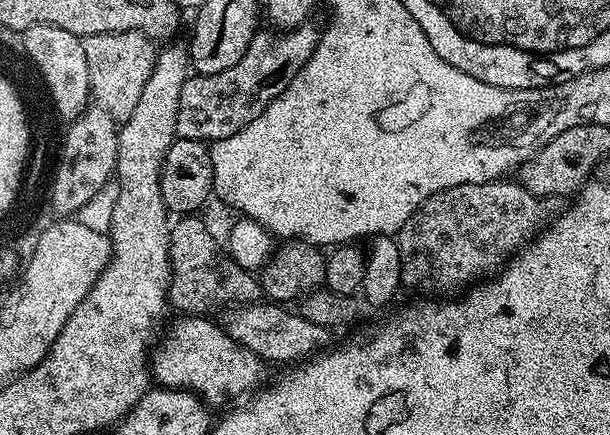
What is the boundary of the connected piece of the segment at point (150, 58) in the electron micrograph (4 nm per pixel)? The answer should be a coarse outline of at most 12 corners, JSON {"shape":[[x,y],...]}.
{"shape":[[137,30],[83,41],[92,97],[124,120],[157,62]]}

